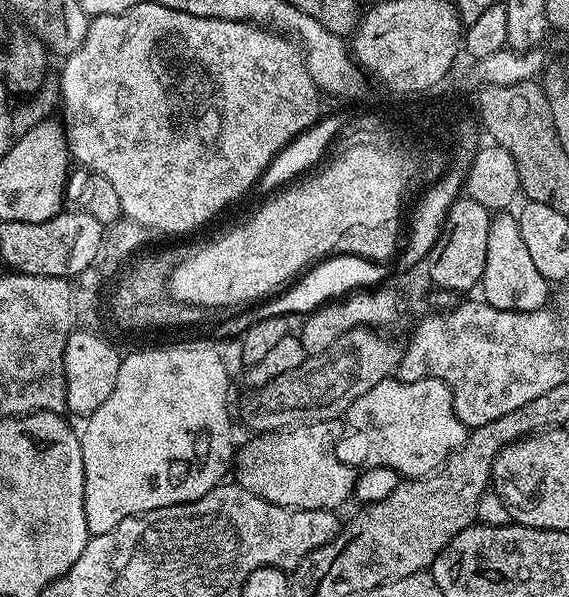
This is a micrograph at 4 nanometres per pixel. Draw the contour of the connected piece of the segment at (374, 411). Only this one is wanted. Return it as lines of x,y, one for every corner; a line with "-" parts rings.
391,376
386,378
382,383
374,383
374,387
370,387
370,391
366,391
366,395
362,395
362,399
358,399
350,406
346,414
346,420
348,420
348,425
352,430
348,433
348,442
344,442
344,439
337,440
336,454
338,455
338,459
342,459
342,463
359,467
361,470
373,469
374,467
390,467
404,479
428,477
432,473
435,473
436,470
443,469
448,463
448,458
464,446
464,440
468,438
470,432
468,426
460,422
458,415
454,411
454,399
452,398
450,387
446,387
446,383
442,383
433,377
418,379
417,381
402,381
395,376

